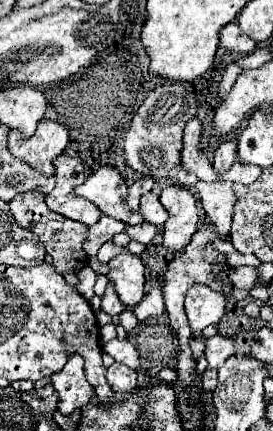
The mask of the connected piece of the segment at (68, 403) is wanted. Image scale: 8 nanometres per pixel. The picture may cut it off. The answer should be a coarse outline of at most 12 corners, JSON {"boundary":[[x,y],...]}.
{"boundary":[[70,355],[52,375],[60,395],[58,411],[70,415],[94,395],[84,361]]}

